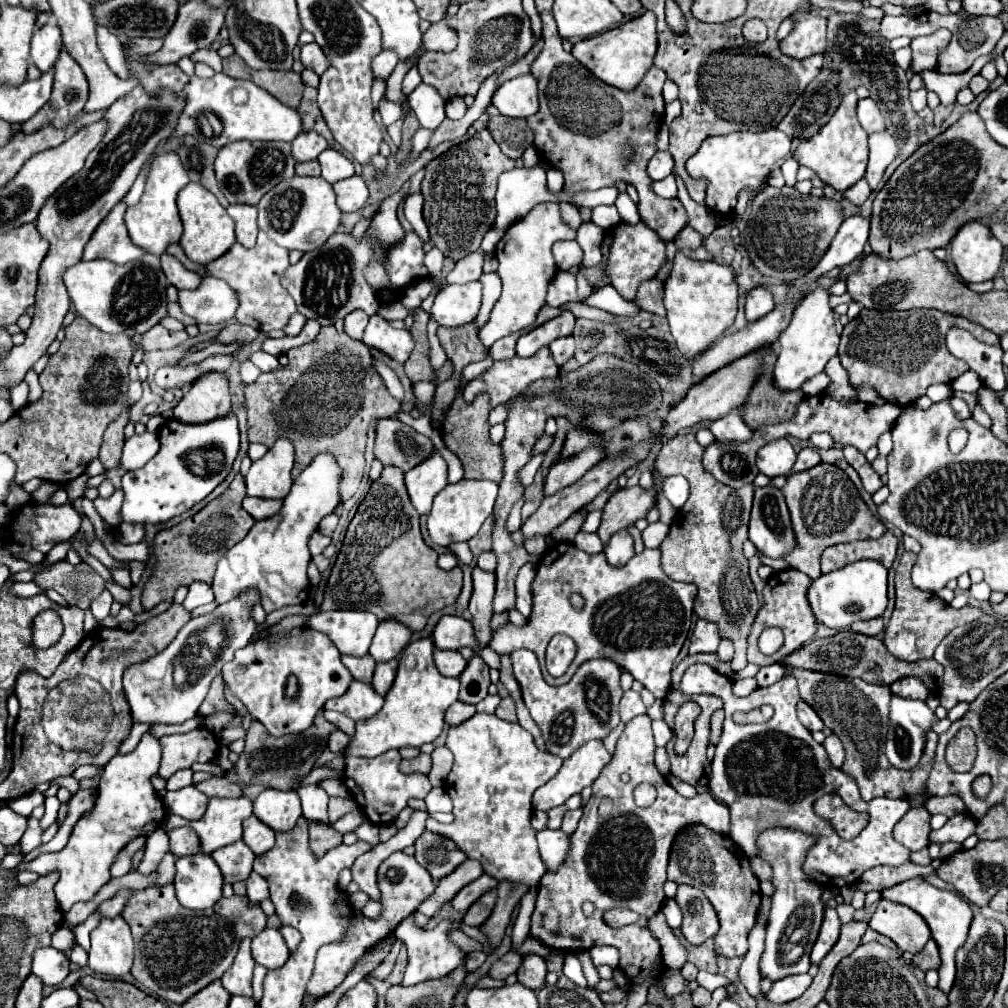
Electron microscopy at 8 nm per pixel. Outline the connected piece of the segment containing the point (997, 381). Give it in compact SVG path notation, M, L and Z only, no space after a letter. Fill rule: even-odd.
M951 328L951 332L947 332L947 348L955 358L965 360L987 388L995 392L1007 388L1007 378L1001 366L1001 346L987 346L975 340L967 330Z

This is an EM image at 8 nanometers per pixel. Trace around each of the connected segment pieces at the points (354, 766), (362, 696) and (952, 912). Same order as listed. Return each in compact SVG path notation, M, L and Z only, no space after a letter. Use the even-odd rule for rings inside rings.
M387 750L383 756L377 758L361 758L361 756L347 756L343 782L353 794L355 802L363 808L363 814L373 824L389 824L393 822L399 812L407 806L409 798L425 798L431 790L431 782L425 774L401 774L399 772L399 750Z
M353 680L343 696L327 700L325 710L337 710L357 722L373 718L381 710L381 706L383 706L383 696L379 696L371 684Z
M911 878L911 880L905 880L901 884L895 884L891 888L885 888L883 892L883 898L887 900L893 900L893 902L901 902L909 908L913 908L915 912L919 912L925 922L929 924L931 928L931 934L935 938L935 942L939 944L939 950L941 950L941 968L939 968L939 990L943 992L951 992L953 988L953 982L955 982L955 950L963 946L965 938L967 938L967 932L969 932L969 924L971 924L971 906L953 890L943 890L943 888L937 888L933 884L929 884L927 880L923 878Z

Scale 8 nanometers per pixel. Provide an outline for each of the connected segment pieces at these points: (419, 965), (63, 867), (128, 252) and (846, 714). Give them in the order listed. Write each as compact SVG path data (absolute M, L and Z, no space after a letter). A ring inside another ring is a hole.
M409 916L407 920L403 920L397 928L395 928L395 936L407 946L407 954L409 954L409 962L407 962L407 970L405 970L405 978L403 978L403 986L413 986L419 982L427 982L433 978L443 978L449 972L453 972L455 968L465 964L467 954L463 950L459 950L451 940L449 940L449 932L453 930L453 922L445 920L439 922L437 928L433 930L423 930L417 928L413 924L413 918Z
M145 734L139 742L139 746L133 752L119 754L115 760L111 760L101 774L99 780L99 798L95 802L95 808L87 812L73 828L69 844L61 852L51 852L47 856L39 854L35 860L27 864L19 864L13 870L9 870L9 876L5 882L15 882L17 874L21 870L45 874L57 870L61 874L55 896L63 912L67 912L75 902L87 902L91 900L101 886L105 886L111 880L109 868L115 862L117 854L137 836L149 836L161 820L165 820L165 808L159 800L155 788L151 786L151 776L157 774L161 760L161 746L159 740Z
M119 202L109 212L107 220L103 220L103 224L99 224L99 228L95 230L95 236L91 236L83 252L83 260L105 258L115 264L127 264L129 260L137 260L139 256L143 256L143 250L139 246L133 246L127 234L127 228L123 222L125 210L127 210L127 204Z
M787 668L787 674L793 674L799 684L801 700L807 702L817 716L823 720L823 724L839 736L839 740L845 746L845 762L843 772L849 772L857 780L857 786L861 790L861 798L865 802L885 796L885 798L907 798L913 806L921 806L925 800L919 798L927 776L931 772L931 764L934 762L938 735L933 731L926 734L926 745L921 760L911 770L899 770L889 764L883 748L883 736L885 736L885 724L887 724L887 712L891 702L891 690L889 686L877 686L867 684L861 678L845 678L845 676L833 676L833 674L821 674L811 670L795 670Z

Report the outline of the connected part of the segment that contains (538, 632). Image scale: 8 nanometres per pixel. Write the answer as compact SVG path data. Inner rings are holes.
M557 542L551 548L547 548L547 552L541 556L541 560L537 564L537 576L531 584L531 592L533 592L533 612L531 612L527 626L517 628L511 622L507 622L503 628L493 632L491 648L497 654L511 654L519 648L527 648L527 650L535 652L535 656L539 658L541 670L543 670L543 678L551 686L567 684L573 678L573 672L579 668L579 664L593 660L593 658L607 658L607 660L613 660L619 668L633 674L633 678L639 680L657 698L665 698L667 690L671 688L673 662L675 662L677 654L681 652L681 648L689 636L689 630L691 630L693 600L697 596L697 586L689 584L689 582L671 580L661 568L661 550L659 548L655 548L655 550L645 548L641 554L635 554L623 568L613 568L607 564L603 552L591 556L591 554L575 548L571 543L559 544ZM573 592L579 592L585 598L585 608L579 612L569 602L569 596ZM555 634L567 634L577 644L577 656L561 678L553 678L545 668L545 650L547 650L549 640Z

